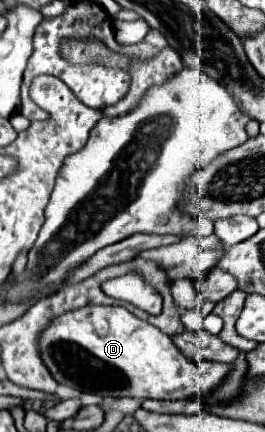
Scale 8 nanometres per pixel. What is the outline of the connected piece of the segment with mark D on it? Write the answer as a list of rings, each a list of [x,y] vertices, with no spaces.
[[[87,306],[55,318],[41,336],[41,358],[49,366],[53,378],[59,384],[71,386],[79,392],[91,392],[99,396],[135,396],[155,400],[189,400],[213,392],[225,382],[233,364],[225,362],[197,362],[175,346],[173,338],[161,332],[157,326],[137,318],[123,306]]]

